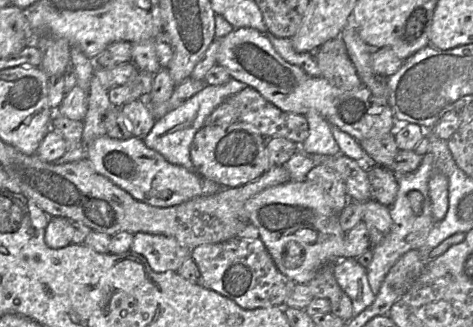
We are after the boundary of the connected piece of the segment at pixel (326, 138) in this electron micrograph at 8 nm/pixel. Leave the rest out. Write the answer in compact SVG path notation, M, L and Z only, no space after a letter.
M310 111L305 116L309 125L309 135L301 144L301 151L307 155L340 154L330 123L316 111Z

